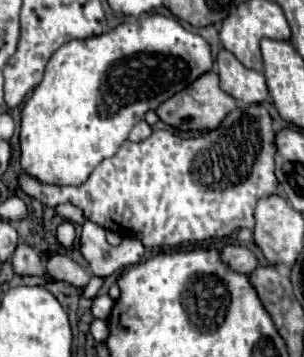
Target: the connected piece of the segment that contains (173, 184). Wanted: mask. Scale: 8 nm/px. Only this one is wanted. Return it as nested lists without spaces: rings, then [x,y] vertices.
[[[251,104],[251,106],[245,106],[245,108],[235,108],[231,114],[227,114],[227,118],[221,122],[221,126],[217,130],[211,130],[205,136],[199,136],[199,138],[179,138],[179,136],[173,136],[167,130],[155,130],[151,134],[151,138],[147,138],[143,142],[125,142],[119,148],[119,152],[111,158],[105,158],[91,172],[89,180],[81,186],[45,186],[45,184],[37,182],[31,176],[21,176],[19,184],[21,184],[25,194],[35,196],[37,200],[41,200],[43,204],[47,204],[51,208],[55,208],[57,204],[63,204],[63,202],[71,202],[73,206],[77,206],[85,212],[87,220],[91,220],[91,222],[95,222],[103,228],[109,228],[111,232],[115,232],[123,238],[137,238],[139,242],[143,242],[145,248],[159,248],[159,246],[177,246],[181,242],[203,242],[203,240],[209,240],[209,238],[223,238],[223,236],[229,236],[231,232],[235,232],[237,228],[253,228],[253,224],[255,224],[253,210],[255,210],[257,202],[261,198],[267,198],[267,196],[275,194],[275,190],[277,190],[277,178],[273,174],[273,156],[275,156],[275,132],[273,132],[273,126],[271,126],[271,116],[261,104]]]

